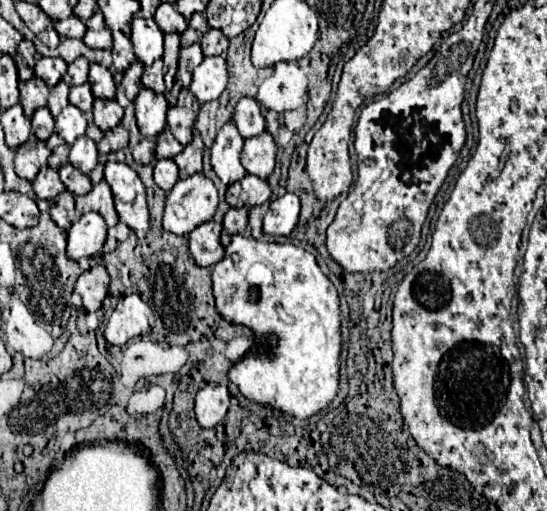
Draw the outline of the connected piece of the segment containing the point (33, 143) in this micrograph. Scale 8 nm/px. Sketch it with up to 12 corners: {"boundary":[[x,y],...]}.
{"boundary":[[32,135],[16,149],[16,175],[34,181],[46,165],[46,143]]}

